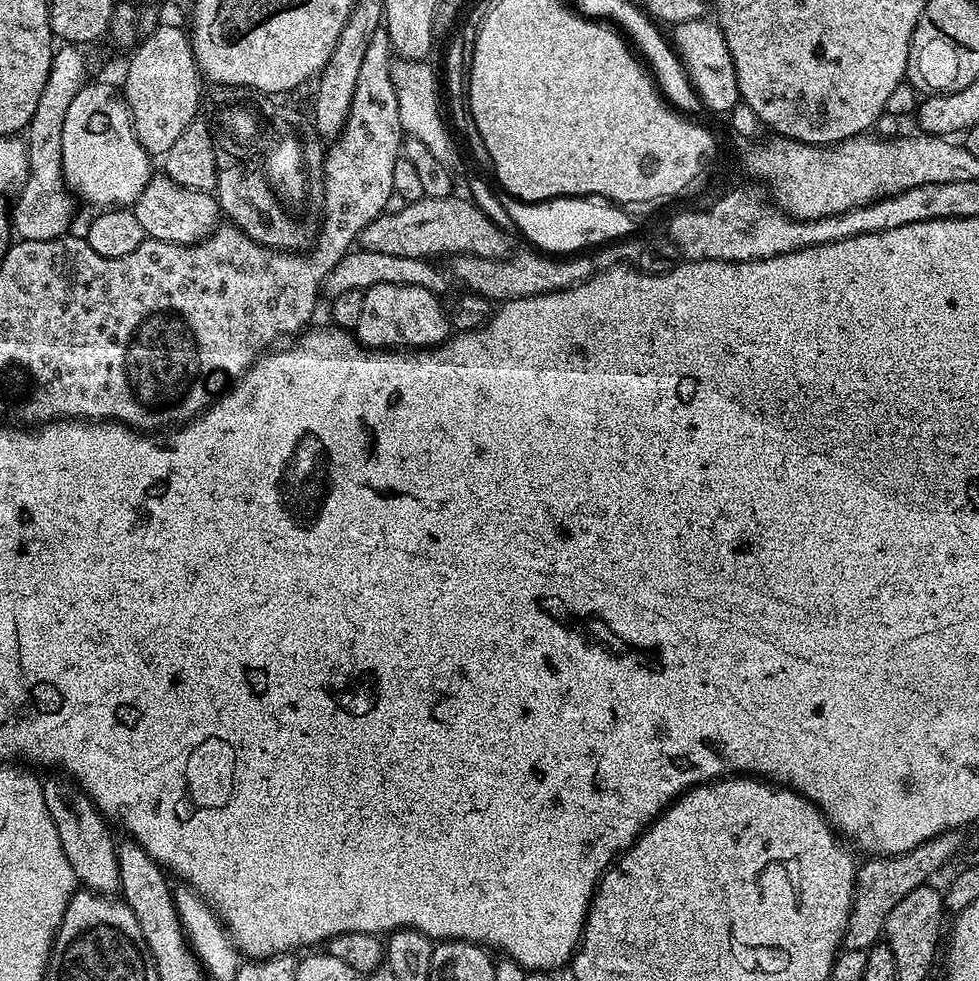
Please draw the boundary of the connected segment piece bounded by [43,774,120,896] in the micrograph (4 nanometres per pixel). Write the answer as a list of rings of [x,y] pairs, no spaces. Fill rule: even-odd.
[[[63,774],[55,775],[43,781],[46,810],[50,810],[50,818],[54,818],[54,827],[62,841],[62,850],[70,861],[77,881],[87,891],[98,892],[102,896],[119,893],[117,841],[112,840],[113,829],[109,821],[100,815],[100,811],[92,805],[90,797],[80,789],[75,780]]]

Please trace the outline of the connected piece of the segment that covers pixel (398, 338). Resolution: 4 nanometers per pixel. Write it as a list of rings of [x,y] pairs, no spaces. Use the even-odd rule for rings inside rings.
[[[382,282],[378,286],[365,288],[362,298],[362,315],[358,318],[354,335],[369,350],[415,350],[443,344],[450,335],[450,316],[440,305],[441,297],[422,286],[398,286]]]

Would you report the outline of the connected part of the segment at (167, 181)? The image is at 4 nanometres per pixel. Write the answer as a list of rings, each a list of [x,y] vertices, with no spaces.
[[[163,174],[151,176],[148,185],[136,199],[134,211],[147,239],[175,244],[196,244],[204,240],[217,228],[222,216],[217,198],[212,192],[178,186],[178,182]]]

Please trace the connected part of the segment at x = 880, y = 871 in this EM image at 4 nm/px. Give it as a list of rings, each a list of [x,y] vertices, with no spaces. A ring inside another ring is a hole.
[[[959,831],[944,832],[941,836],[922,842],[922,846],[914,846],[914,850],[903,852],[897,856],[872,856],[859,865],[856,870],[856,889],[852,895],[852,909],[848,925],[844,931],[844,948],[850,950],[867,950],[884,935],[886,918],[890,918],[890,910],[902,902],[910,891],[927,885],[931,876],[955,854],[960,848]]]

